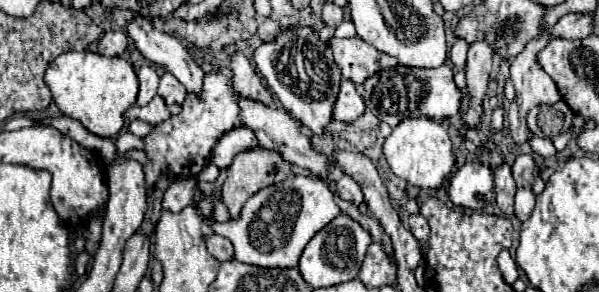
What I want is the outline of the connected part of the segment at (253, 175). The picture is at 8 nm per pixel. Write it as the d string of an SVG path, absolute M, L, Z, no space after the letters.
M254 147L254 149L240 151L234 157L232 165L226 169L226 181L222 187L222 201L230 209L232 219L236 219L236 215L240 215L240 209L244 207L248 197L252 197L254 193L258 193L260 189L264 189L268 185L274 185L274 183L288 179L290 175L292 175L292 165L288 161L284 161L284 157L274 149Z

